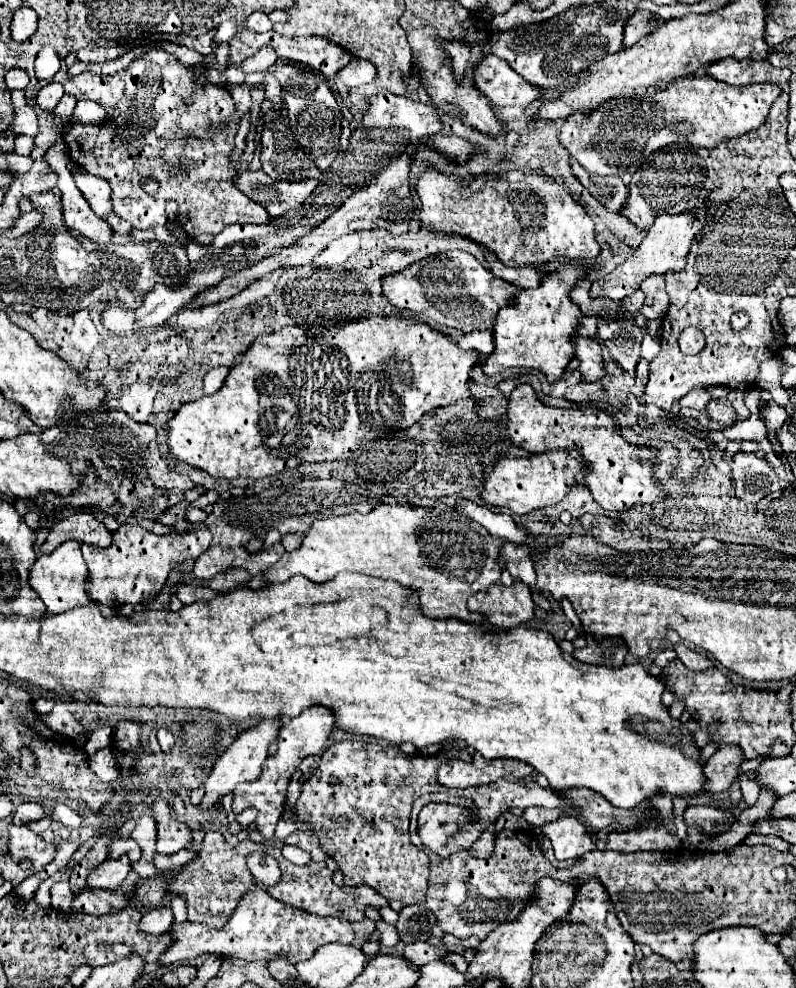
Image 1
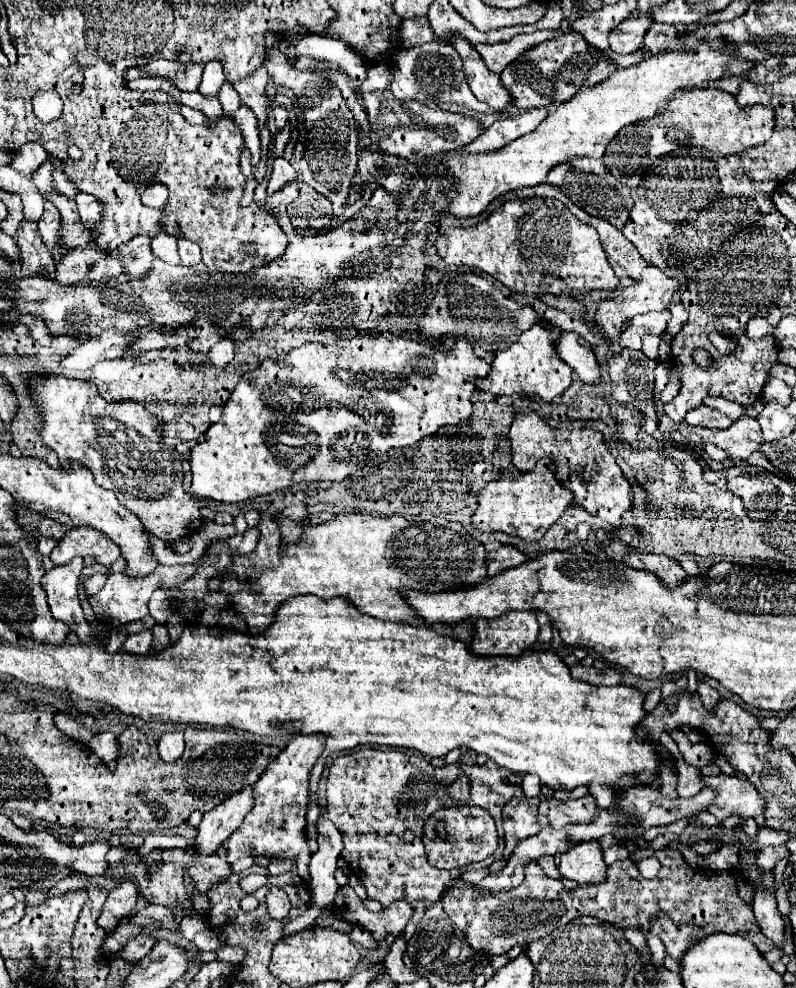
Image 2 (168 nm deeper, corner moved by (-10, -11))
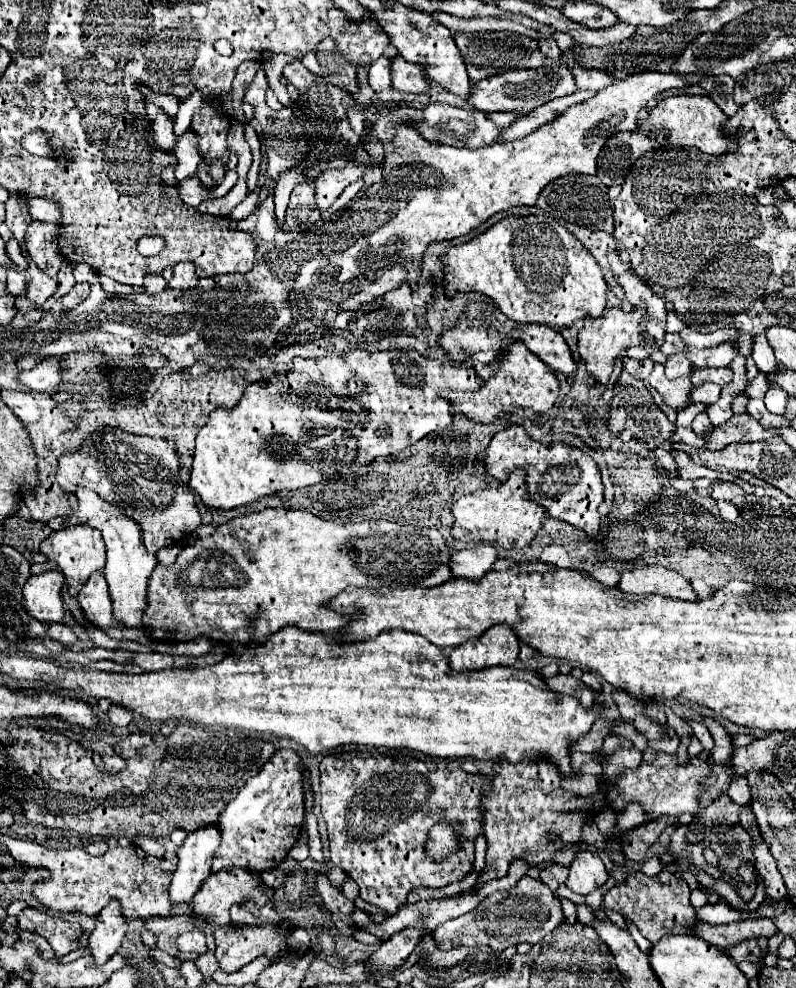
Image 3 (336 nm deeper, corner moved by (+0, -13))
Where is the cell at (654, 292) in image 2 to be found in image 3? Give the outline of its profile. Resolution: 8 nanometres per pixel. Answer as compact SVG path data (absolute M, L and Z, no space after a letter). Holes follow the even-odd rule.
M618 306L606 308L600 318L590 318L590 316L584 318L584 326L582 326L580 338L578 338L578 352L580 352L580 358L586 362L586 370L600 384L608 384L614 360L618 356L622 356L622 352L626 348L640 344L648 318L650 318L650 314L646 314L646 310L628 310L626 312Z

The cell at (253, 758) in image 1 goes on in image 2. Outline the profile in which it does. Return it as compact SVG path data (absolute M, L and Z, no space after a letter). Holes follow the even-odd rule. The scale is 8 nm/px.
M244 790L236 796L230 796L210 812L206 812L202 822L198 824L194 852L198 856L216 854L216 850L224 846L228 836L244 822L244 816L250 812L250 808L252 808L252 792Z

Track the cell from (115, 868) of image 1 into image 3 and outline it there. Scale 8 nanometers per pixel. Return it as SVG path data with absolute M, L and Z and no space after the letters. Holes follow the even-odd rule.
M108 902L98 914L96 928L88 938L88 946L98 966L102 966L114 952L120 950L122 938L128 930L126 918L122 918L122 906L118 902Z

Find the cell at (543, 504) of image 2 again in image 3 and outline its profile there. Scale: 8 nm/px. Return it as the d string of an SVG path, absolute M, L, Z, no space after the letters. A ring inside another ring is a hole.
M522 468L514 470L510 478L500 486L490 486L462 496L458 502L454 502L452 514L454 538L458 538L460 542L486 540L506 550L522 550L524 546L528 546L542 528L542 522L546 520L544 506L538 506L538 502L534 502L526 490L526 470Z

